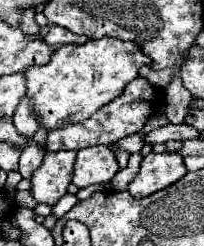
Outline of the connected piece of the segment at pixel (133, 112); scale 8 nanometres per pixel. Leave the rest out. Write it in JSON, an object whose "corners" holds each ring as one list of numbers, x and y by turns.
{"corners":[[137,78,135,82,131,82,125,92,115,98,113,102,109,102,107,106,99,108,91,120,85,122,69,122,67,126,59,128,59,130,49,130,47,132,47,142,45,148,51,150,81,150,85,146,97,146,97,144,111,144,117,142,129,134,137,134,141,132,141,128,145,126,145,122,149,120,149,116,153,116,157,112,157,104,155,98,165,98,165,92,161,88,155,90,155,86,147,80,147,78]]}

